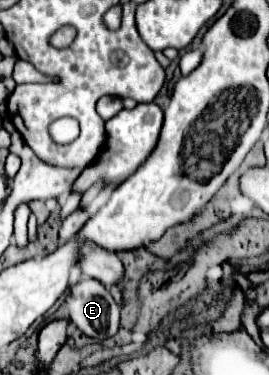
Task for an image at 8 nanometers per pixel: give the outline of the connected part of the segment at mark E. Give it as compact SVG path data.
M80 278L66 296L66 306L70 310L70 318L74 326L78 326L90 338L108 338L118 332L120 320L120 306L114 302L110 290L94 278Z

